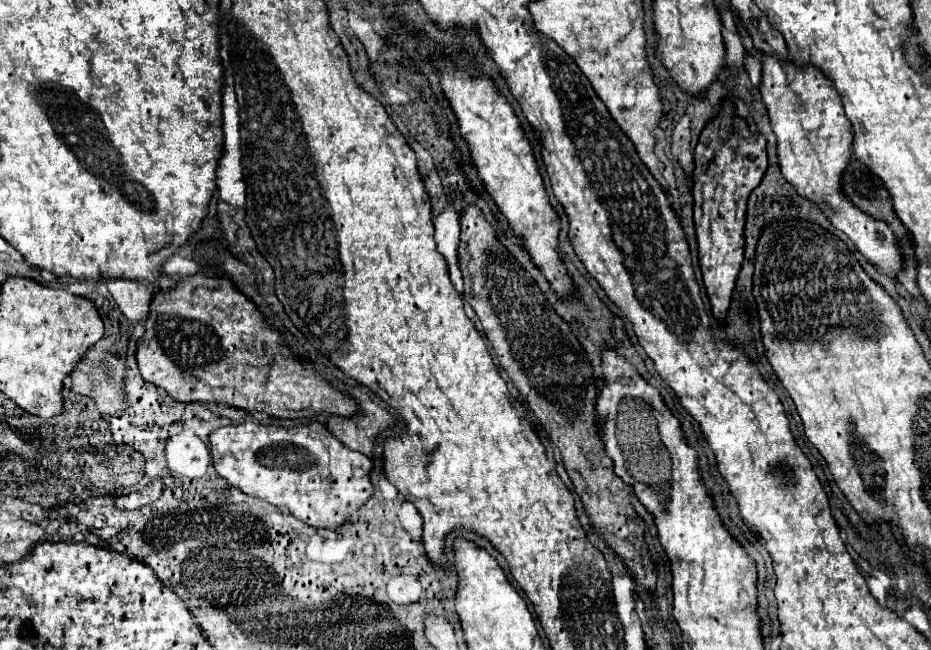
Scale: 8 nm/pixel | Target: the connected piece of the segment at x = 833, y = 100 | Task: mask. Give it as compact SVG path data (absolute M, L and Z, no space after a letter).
M762 54L760 60L762 80L758 90L778 138L778 160L784 180L794 186L798 196L814 202L826 214L830 224L842 230L854 242L858 252L880 270L880 274L896 278L904 268L896 234L886 222L856 208L842 192L842 176L852 162L854 132L832 80L810 64L796 66L792 60L784 62L770 54Z

